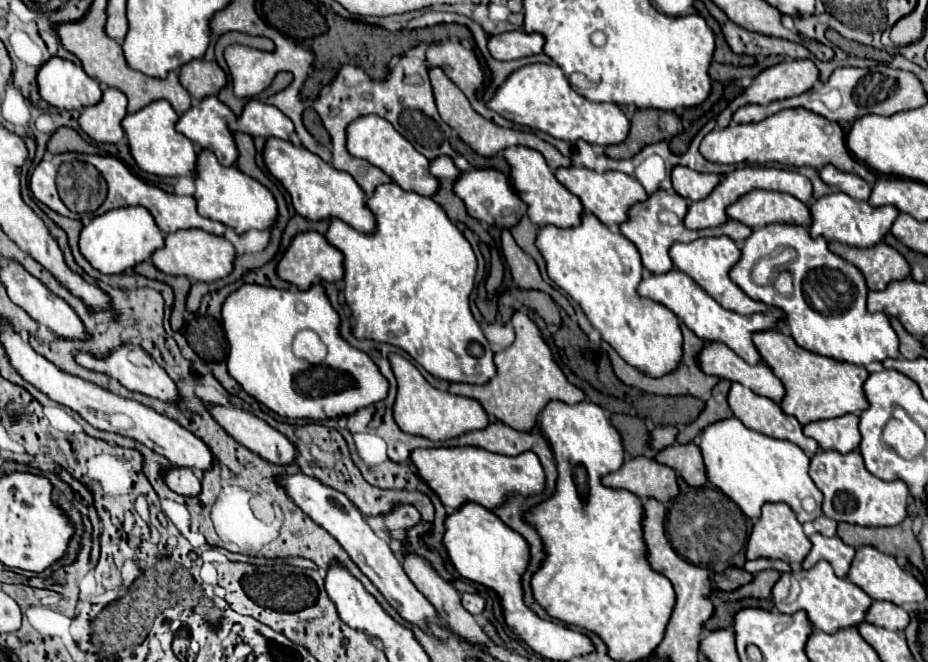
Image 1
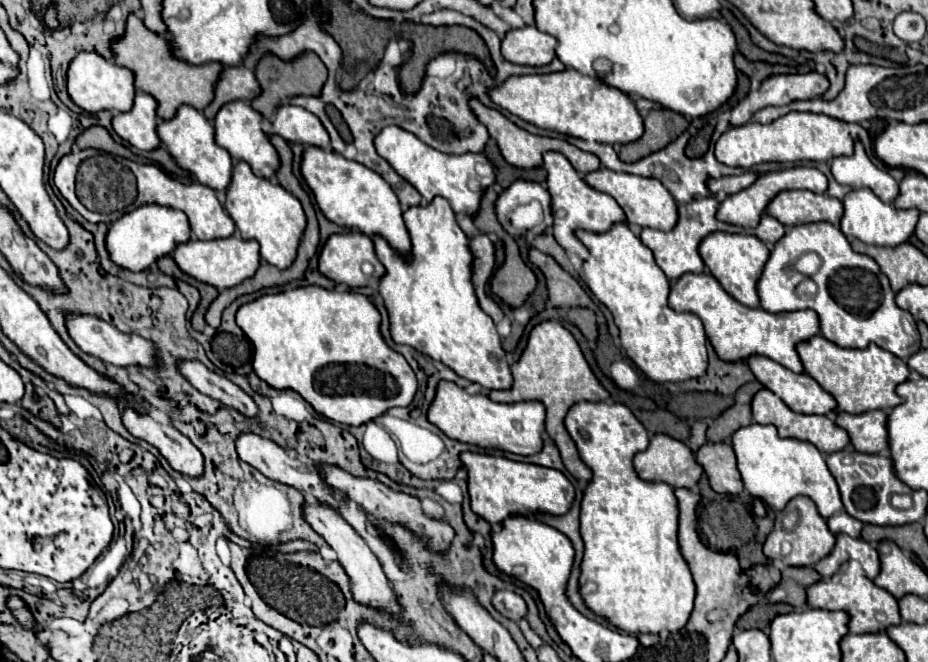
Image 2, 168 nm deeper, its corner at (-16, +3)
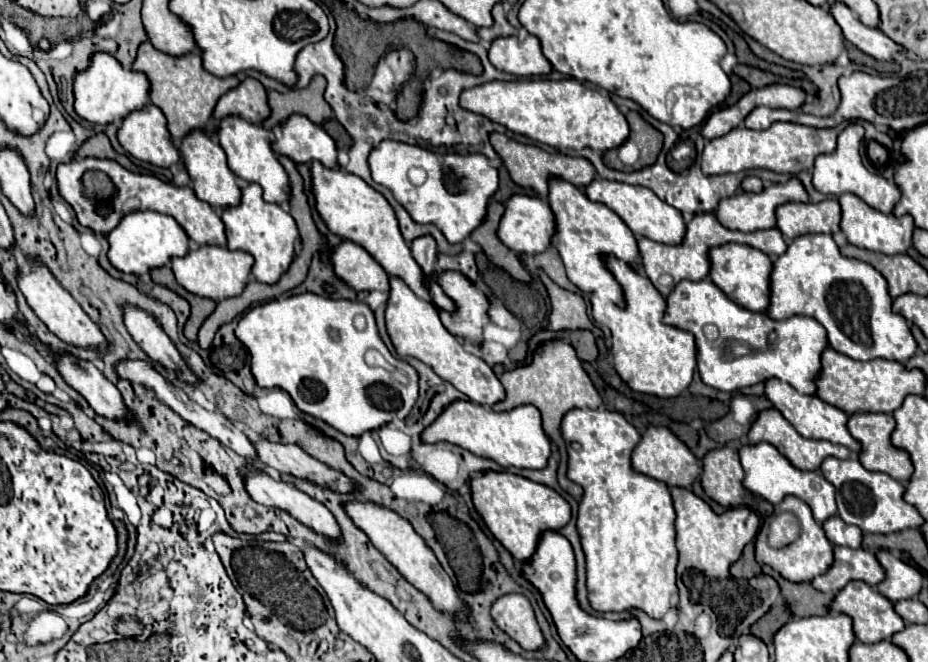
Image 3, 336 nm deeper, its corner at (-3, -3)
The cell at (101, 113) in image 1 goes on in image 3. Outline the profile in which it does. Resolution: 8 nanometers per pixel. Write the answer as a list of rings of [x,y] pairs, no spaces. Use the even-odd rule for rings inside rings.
[[[145,104],[145,108],[125,116],[117,130],[117,140],[131,156],[161,168],[169,168],[179,160],[179,152],[167,132],[167,120],[153,104]]]

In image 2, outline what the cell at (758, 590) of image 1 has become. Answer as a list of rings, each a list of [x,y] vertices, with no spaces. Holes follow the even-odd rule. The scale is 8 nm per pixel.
[[[784,568],[782,582],[768,592],[768,600],[772,604],[786,602],[794,608],[806,606],[806,588],[822,580],[822,576],[814,568]]]

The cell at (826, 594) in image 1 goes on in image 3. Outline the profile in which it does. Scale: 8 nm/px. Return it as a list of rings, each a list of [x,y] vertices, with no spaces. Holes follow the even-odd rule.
[[[849,582],[843,590],[839,590],[835,594],[833,602],[829,604],[829,612],[847,614],[853,620],[855,638],[859,642],[865,642],[865,644],[889,640],[895,632],[905,628],[905,622],[903,622],[903,618],[899,618],[899,614],[895,614],[893,604],[885,596],[881,596],[875,588],[867,586],[865,582]]]

